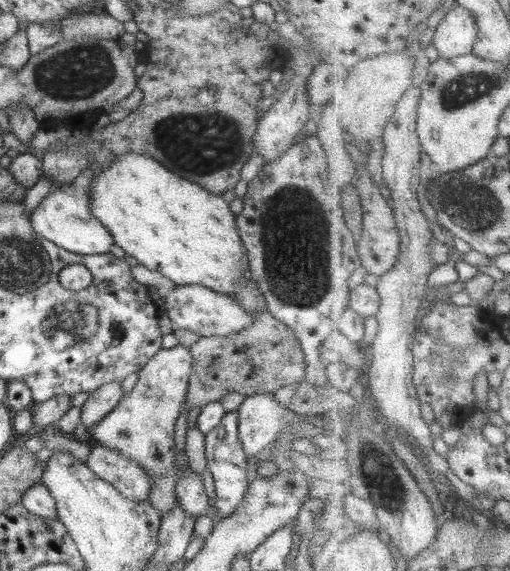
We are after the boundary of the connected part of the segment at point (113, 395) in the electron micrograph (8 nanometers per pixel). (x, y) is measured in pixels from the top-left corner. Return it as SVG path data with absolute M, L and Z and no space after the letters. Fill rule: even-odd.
M122 381L106 383L90 394L81 407L80 421L88 428L106 417L123 399Z

